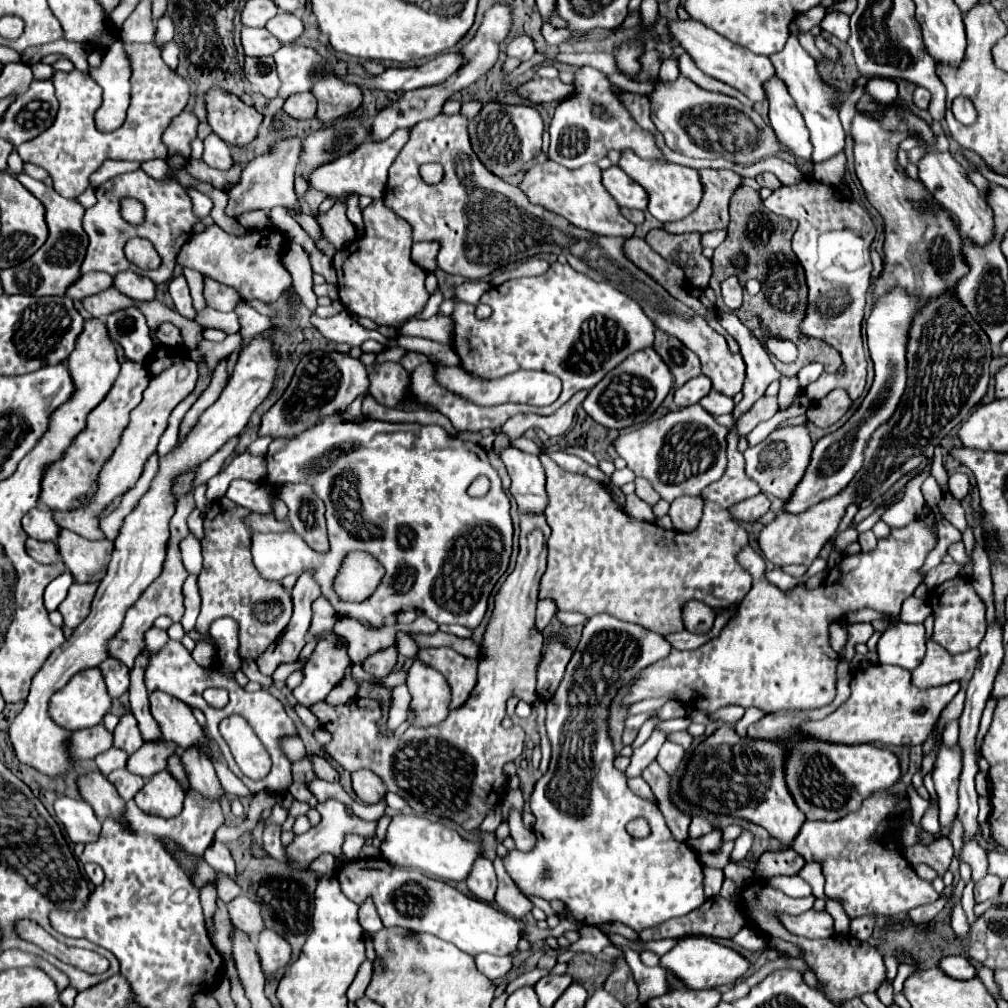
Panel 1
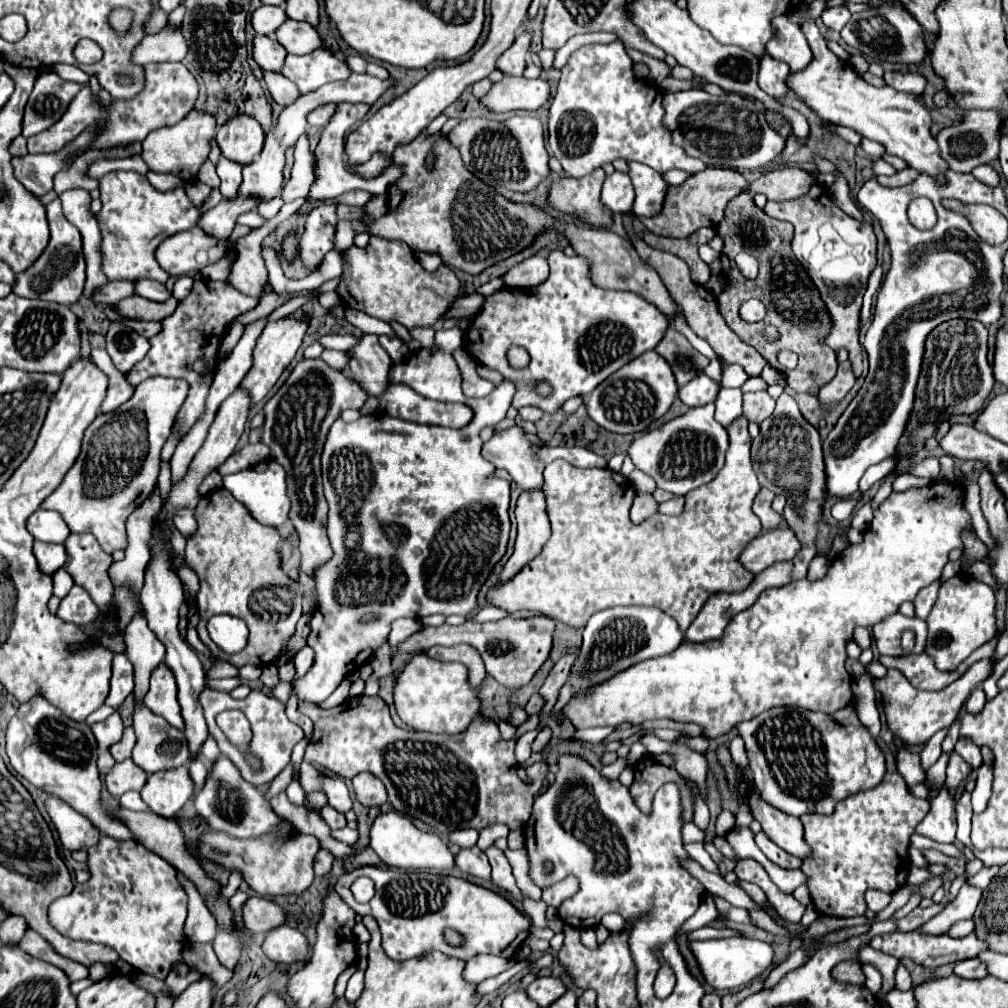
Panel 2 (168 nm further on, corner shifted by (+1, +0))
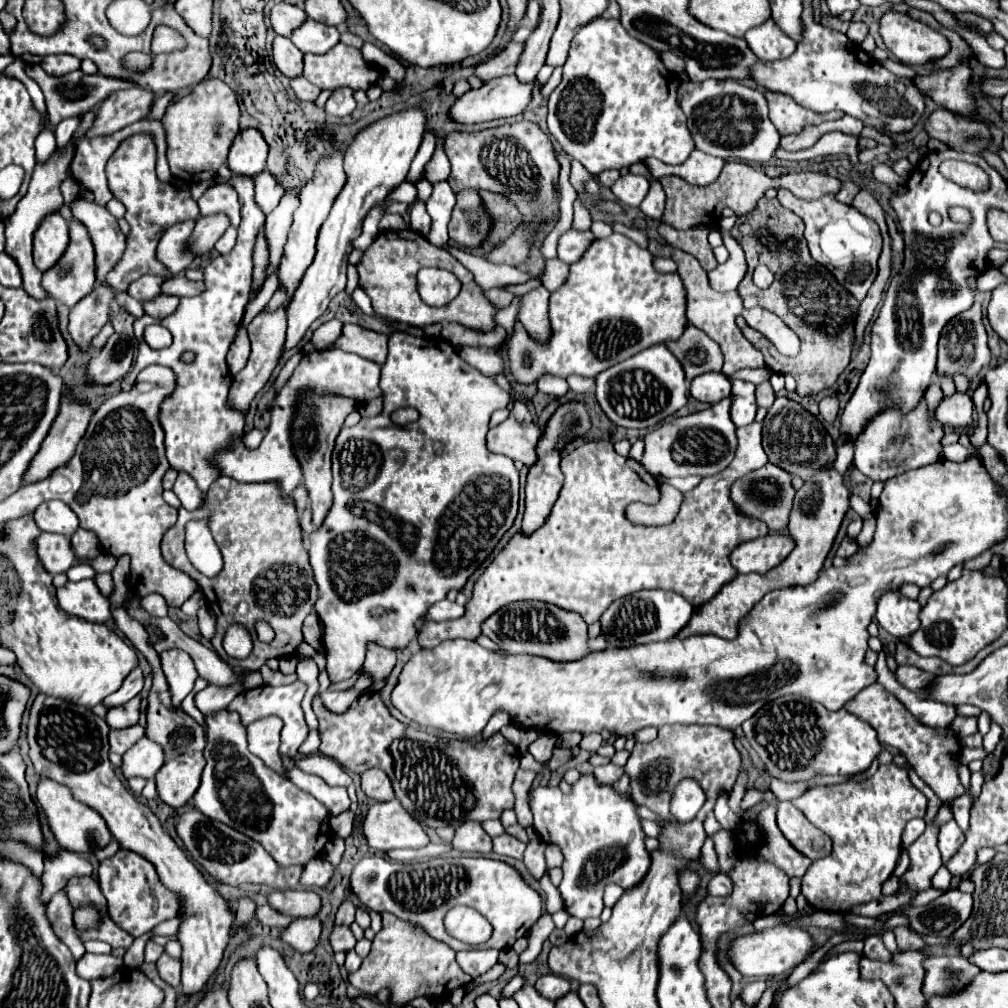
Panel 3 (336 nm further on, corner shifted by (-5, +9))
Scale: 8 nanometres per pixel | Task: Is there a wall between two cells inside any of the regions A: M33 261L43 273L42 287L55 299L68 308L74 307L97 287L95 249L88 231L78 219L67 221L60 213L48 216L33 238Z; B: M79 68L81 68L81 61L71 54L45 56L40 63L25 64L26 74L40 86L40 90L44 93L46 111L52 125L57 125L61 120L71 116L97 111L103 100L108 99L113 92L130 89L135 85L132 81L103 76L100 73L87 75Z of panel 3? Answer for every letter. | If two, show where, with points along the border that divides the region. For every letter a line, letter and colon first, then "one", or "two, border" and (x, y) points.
A: two, border (69, 221), (69, 238), (66, 250), (54, 266), (42, 272)
B: two, border (39, 63), (49, 74), (55, 75), (61, 75), (78, 69)

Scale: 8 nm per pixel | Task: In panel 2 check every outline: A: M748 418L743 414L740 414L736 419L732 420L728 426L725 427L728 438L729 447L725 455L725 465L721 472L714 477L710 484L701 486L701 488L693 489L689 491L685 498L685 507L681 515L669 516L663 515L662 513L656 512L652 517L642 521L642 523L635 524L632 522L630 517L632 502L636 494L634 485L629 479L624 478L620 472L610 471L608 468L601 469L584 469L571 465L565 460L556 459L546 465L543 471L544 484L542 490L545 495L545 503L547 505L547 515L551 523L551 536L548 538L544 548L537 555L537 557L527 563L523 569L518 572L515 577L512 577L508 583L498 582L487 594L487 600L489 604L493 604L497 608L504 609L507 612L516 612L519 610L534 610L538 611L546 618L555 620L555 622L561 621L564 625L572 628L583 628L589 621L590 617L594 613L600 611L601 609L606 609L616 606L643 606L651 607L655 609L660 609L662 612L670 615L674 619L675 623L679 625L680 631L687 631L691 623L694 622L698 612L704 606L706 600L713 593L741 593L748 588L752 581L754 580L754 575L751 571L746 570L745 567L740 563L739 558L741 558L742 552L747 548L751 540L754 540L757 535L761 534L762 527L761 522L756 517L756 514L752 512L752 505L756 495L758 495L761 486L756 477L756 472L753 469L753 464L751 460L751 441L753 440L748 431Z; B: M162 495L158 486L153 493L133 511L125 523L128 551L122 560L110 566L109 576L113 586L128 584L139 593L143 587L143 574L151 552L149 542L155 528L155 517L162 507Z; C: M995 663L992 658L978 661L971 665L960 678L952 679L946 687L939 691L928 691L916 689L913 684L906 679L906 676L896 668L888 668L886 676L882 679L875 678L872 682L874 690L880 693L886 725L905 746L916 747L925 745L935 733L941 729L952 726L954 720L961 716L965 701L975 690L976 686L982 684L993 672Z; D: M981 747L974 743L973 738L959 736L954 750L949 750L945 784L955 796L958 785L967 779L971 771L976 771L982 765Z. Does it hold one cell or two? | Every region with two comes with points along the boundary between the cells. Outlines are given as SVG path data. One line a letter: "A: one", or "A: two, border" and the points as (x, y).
A: one
B: one
C: one
D: two, border (955, 750), (963, 760), (971, 770)

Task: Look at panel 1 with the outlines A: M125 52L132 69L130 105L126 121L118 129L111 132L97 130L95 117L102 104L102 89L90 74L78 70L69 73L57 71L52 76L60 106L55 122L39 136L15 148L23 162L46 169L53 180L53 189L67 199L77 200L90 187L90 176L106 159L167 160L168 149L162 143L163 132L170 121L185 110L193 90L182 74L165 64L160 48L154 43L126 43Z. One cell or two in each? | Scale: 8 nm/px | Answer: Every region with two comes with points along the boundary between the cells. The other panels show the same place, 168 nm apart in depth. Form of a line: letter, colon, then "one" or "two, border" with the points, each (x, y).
A: one

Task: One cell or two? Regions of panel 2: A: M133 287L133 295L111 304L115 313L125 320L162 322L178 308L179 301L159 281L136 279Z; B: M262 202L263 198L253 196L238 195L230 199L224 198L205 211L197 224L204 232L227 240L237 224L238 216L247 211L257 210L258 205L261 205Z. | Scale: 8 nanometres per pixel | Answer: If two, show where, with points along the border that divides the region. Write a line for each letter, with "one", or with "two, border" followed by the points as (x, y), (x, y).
A: two, border (134, 294), (154, 301), (161, 301), (171, 296)
B: one

